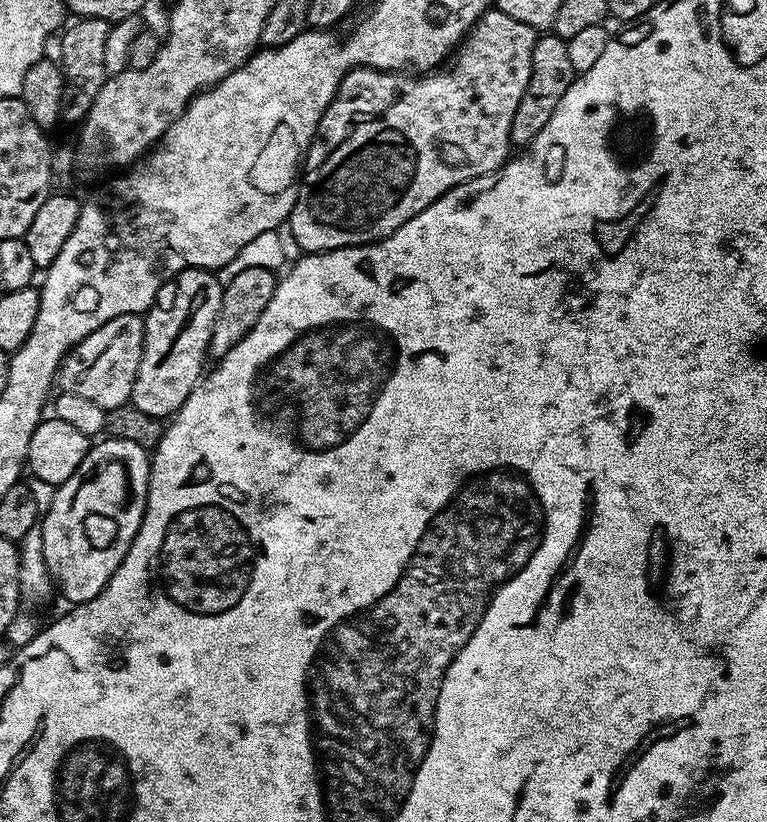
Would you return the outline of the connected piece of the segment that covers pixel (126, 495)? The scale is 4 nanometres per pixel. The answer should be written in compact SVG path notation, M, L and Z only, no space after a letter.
M104 438L96 443L93 443L91 447L89 447L86 458L82 458L78 470L74 470L74 474L70 474L70 478L66 478L66 482L59 485L59 487L53 491L56 493L53 494L52 501L50 501L49 504L46 504L46 511L42 516L42 541L46 570L49 571L49 578L52 580L55 591L57 593L61 592L61 594L69 600L69 605L72 606L90 602L90 598L97 596L106 586L106 582L110 582L114 570L118 570L122 558L126 558L126 554L130 550L130 546L138 534L140 523L144 517L144 507L148 504L148 474L150 471L149 453L142 446L134 446L134 442L122 442L121 440Z

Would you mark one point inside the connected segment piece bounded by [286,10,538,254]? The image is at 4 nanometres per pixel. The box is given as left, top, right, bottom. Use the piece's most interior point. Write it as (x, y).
(388, 146)

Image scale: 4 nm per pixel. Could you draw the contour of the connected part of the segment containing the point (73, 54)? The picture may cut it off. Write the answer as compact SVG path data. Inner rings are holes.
M80 18L72 23L76 24L69 23L62 32L63 53L60 66L64 69L64 93L60 119L65 125L80 126L87 118L90 106L94 106L94 98L98 98L102 86L108 81L105 51L110 24L102 18Z

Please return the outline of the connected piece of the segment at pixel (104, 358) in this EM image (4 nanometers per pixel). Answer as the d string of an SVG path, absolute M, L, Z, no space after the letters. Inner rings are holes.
M139 312L134 314L122 314L118 318L110 318L94 334L90 334L82 342L64 357L58 373L58 388L60 392L78 394L81 398L87 398L89 402L95 402L106 410L117 408L129 403L134 390L134 382L138 374L138 366L142 362L142 350L144 349L144 316Z

